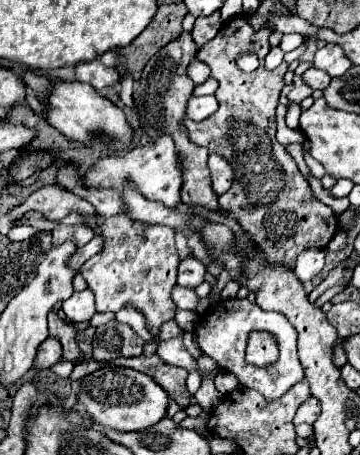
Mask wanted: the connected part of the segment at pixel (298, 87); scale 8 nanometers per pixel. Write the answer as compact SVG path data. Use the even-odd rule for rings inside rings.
M299 62L299 66L293 70L293 89L289 92L289 104L293 104L293 102L301 102L303 98L307 98L307 96L311 96L311 88L307 88L307 84L305 82L301 82L301 74L303 74L303 70L307 70L311 64L309 62Z

